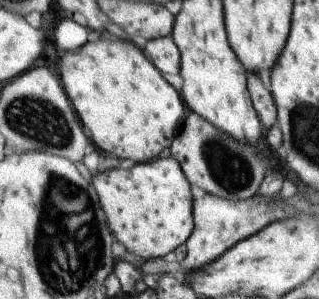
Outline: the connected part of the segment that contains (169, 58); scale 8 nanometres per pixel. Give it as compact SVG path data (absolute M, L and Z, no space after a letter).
M172 35L145 43L143 51L156 64L156 68L160 68L160 72L164 72L164 74L180 74L182 52Z

